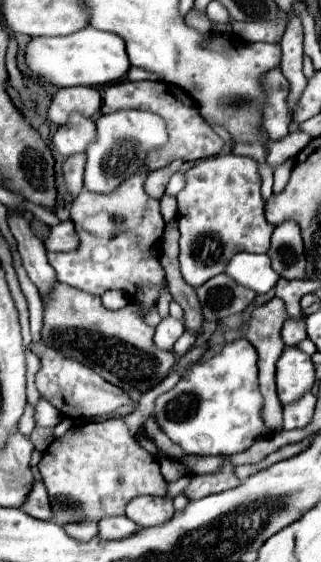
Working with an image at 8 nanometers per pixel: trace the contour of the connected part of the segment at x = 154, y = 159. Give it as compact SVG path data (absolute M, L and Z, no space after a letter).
M137 81L137 83L115 83L105 89L105 99L101 113L113 113L119 109L141 109L141 111L151 111L157 113L165 119L167 131L169 131L169 141L162 148L150 152L144 161L145 167L151 171L158 170L169 165L175 159L183 161L197 161L203 157L217 155L223 147L221 137L203 121L199 115L195 103L191 101L189 93L179 89L177 85L163 83L163 81Z

